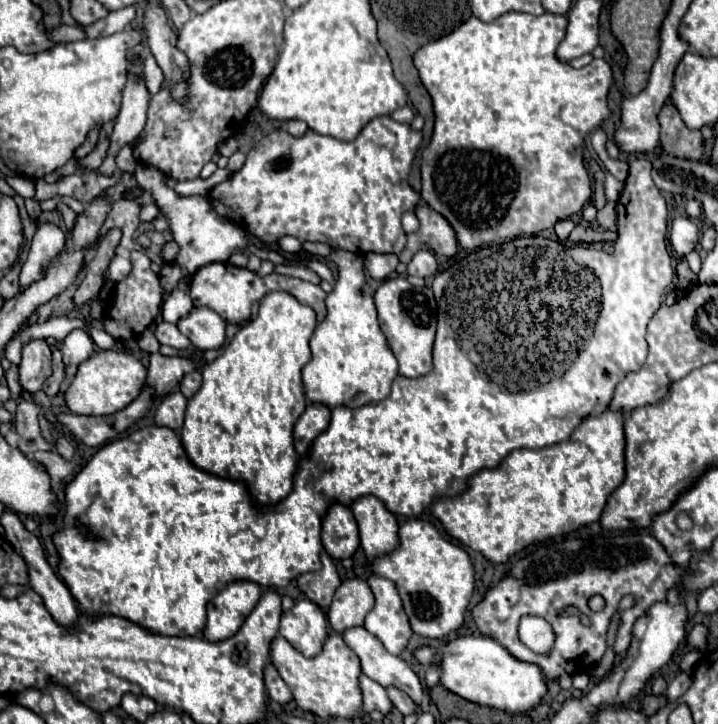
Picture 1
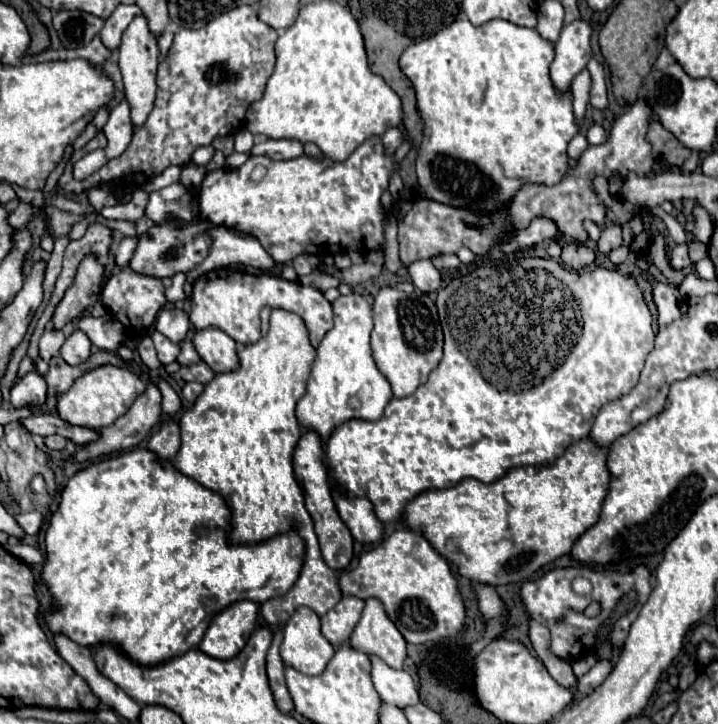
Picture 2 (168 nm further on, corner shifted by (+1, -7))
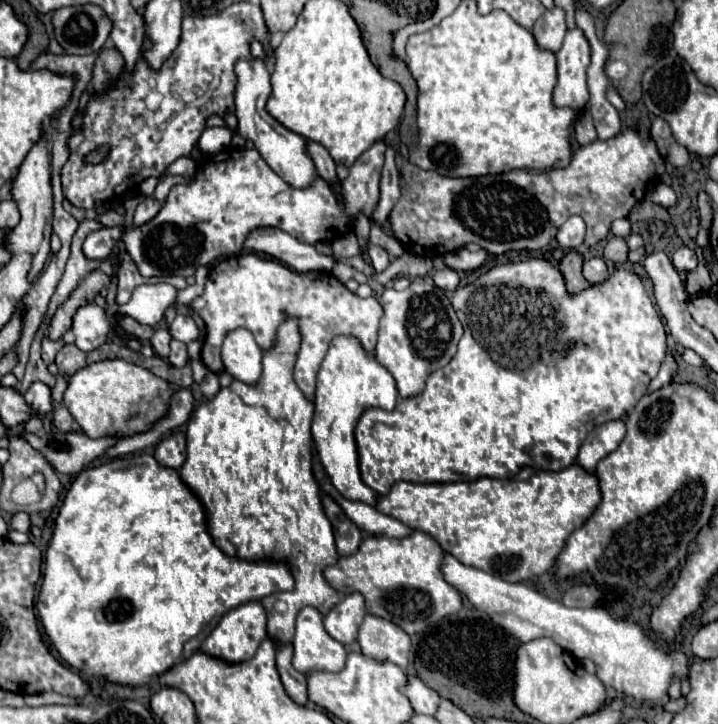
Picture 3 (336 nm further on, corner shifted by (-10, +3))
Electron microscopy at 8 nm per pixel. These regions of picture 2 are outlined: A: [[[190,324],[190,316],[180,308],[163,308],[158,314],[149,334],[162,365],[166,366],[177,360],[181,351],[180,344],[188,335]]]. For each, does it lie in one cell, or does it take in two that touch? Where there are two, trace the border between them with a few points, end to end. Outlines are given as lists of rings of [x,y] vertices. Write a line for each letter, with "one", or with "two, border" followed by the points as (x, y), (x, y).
A: two, border (153, 329), (160, 331), (171, 341), (179, 344)

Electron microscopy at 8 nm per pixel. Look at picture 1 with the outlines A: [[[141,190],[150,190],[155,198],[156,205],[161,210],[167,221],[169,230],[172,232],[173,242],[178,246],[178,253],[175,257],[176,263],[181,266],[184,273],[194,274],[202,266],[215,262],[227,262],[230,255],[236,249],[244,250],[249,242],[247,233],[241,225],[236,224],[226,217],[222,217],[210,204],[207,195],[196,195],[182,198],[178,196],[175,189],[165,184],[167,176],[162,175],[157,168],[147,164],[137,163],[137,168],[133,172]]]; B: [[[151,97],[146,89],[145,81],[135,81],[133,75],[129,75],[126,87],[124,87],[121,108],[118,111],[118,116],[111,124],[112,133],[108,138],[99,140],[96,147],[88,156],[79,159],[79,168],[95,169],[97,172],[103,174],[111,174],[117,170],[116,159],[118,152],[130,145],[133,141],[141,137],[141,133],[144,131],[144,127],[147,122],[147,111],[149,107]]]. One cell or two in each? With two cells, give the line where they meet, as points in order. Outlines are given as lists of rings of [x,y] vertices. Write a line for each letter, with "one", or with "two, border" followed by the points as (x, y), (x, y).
A: one
B: two, border (108, 138), (105, 156), (97, 169)

